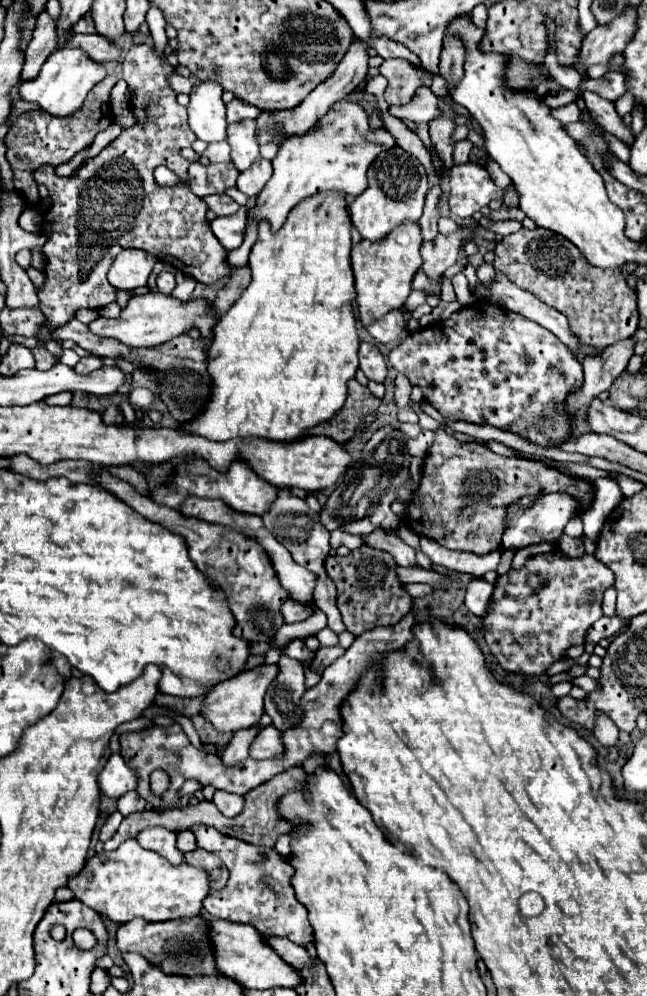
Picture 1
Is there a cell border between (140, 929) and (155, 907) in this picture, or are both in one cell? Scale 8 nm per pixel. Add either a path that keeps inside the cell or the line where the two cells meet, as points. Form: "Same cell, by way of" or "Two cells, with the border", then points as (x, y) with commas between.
Two cells, with the border (120, 925), (130, 922), (131, 920), (133, 920), (133, 918), (144, 918), (149, 922), (158, 922), (181, 918), (192, 918), (201, 915)

